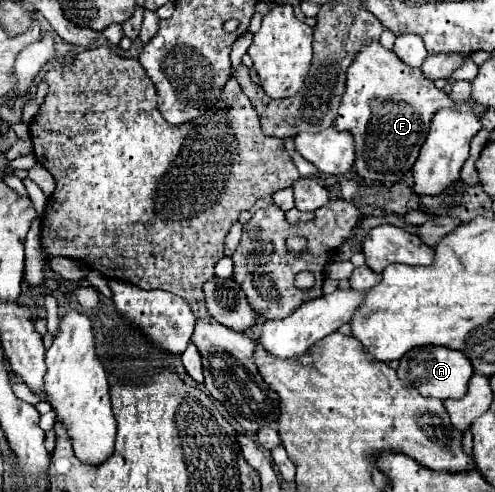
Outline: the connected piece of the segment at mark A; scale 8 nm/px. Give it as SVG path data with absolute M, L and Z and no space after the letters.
M422 346L416 350L410 350L400 358L398 366L398 378L408 384L410 388L416 388L422 396L438 398L438 400L448 400L448 398L462 398L468 388L468 380L474 374L472 364L464 354L458 350L448 350L442 346Z

